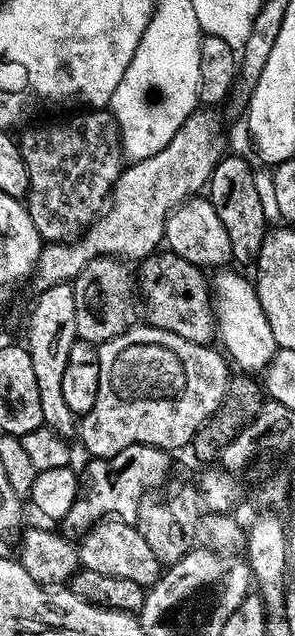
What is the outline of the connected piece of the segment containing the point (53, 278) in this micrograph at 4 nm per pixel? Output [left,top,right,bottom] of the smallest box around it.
[33,109,228,291]

